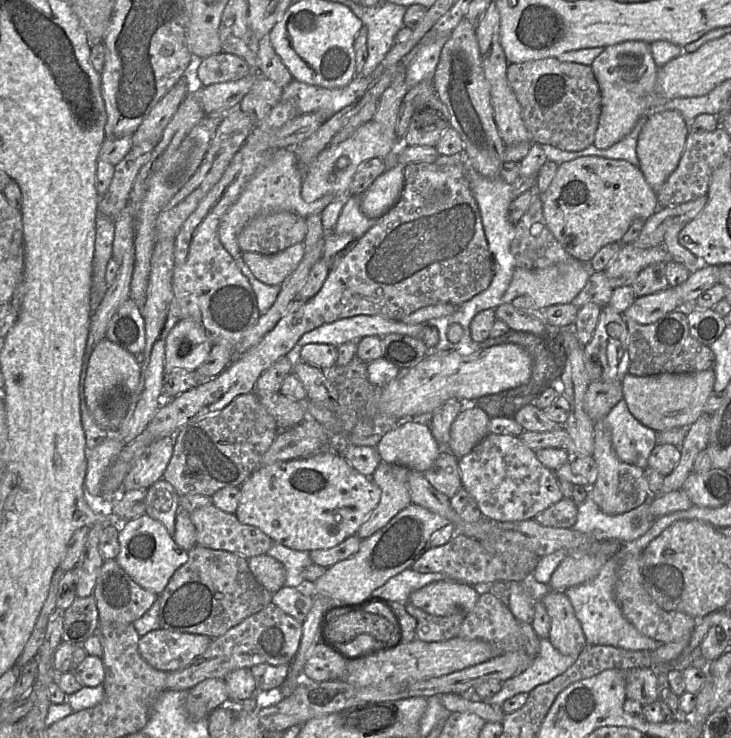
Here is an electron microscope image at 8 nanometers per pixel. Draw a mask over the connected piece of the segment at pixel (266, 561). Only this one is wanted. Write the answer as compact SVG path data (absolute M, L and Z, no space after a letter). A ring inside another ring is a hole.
M260 555L249 558L248 566L257 582L272 594L285 586L286 570L273 557Z

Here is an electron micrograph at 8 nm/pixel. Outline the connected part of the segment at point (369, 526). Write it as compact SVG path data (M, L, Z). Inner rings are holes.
M381 462L371 476L380 488L381 498L377 507L359 527L355 536L364 540L383 528L401 510L412 504L410 470L397 464Z

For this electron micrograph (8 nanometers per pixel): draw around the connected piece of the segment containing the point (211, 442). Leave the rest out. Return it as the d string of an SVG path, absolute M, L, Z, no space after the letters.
M251 392L248 394L239 395L235 399L233 399L224 409L193 419L176 431L173 436L173 454L164 472L163 478L175 488L179 496L186 494L197 494L211 497L214 493L222 488L240 487L252 475L252 473L259 468L262 457L265 455L265 453L274 442L274 439L278 432L279 430L275 419L266 411L255 393Z

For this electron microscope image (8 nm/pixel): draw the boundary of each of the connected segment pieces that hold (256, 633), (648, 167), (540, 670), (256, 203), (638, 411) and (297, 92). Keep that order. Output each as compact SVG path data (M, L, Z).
M270 604L258 613L244 619L225 634L213 638L208 648L190 665L182 670L168 672L166 690L188 691L198 683L217 678L225 680L227 675L241 668L258 664L290 664L295 658L302 636L301 622Z
M678 111L651 112L643 118L636 152L639 160L639 169L655 193L676 170L685 149L688 133L689 126Z
M548 638L540 639L539 654L530 666L522 673L502 682L501 690L483 702L501 707L507 699L519 693L529 693L535 687L563 674L575 663L576 658L559 653Z
M280 149L270 153L265 162L258 168L247 183L237 201L223 216L218 235L223 247L233 257L241 272L249 280L255 293L260 314L265 313L275 302L281 286L267 285L259 281L243 261L242 251L238 245L238 236L244 227L255 217L272 212L287 211L300 217L307 218L313 214L320 214L323 209L333 202L333 195L327 194L322 198L308 203L301 196L302 172L298 165L297 157L293 149Z
M708 369L695 373L664 373L652 376L625 375L623 398L631 414L656 432L691 426L704 412L709 396L714 392L715 372Z
M356 76L346 87L329 89L296 79L283 88L282 98L292 102L299 114L316 113L325 120L361 99L371 85L369 76Z

